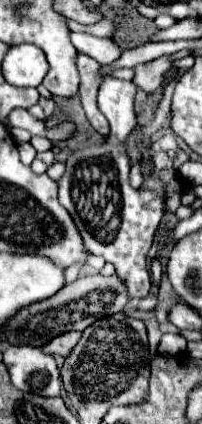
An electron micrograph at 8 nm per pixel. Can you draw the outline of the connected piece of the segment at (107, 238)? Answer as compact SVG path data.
M112 75L102 79L98 107L110 123L108 143L78 149L68 157L66 173L58 181L58 199L74 217L74 223L86 241L86 251L102 255L106 261L114 263L118 277L126 283L128 295L144 299L152 289L146 257L162 219L162 193L152 189L132 189L128 183L130 163L124 151L124 141L136 127L134 93L136 85L132 81L122 81Z

